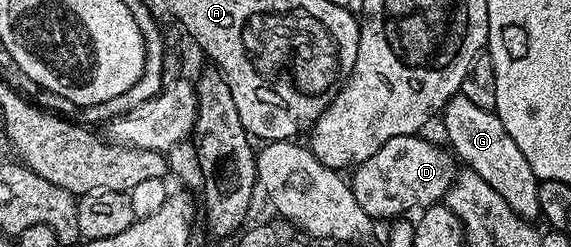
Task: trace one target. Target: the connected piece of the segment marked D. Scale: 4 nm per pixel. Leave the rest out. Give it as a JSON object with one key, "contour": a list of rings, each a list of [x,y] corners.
{"contour":[[[402,134],[394,137],[393,140],[386,141],[382,149],[378,149],[373,157],[360,163],[351,172],[350,182],[354,199],[374,221],[378,221],[380,217],[384,216],[392,219],[409,214],[408,211],[414,210],[413,212],[415,212],[417,209],[437,204],[447,196],[458,173],[457,162],[449,150],[430,143],[424,137],[419,134]]]}

